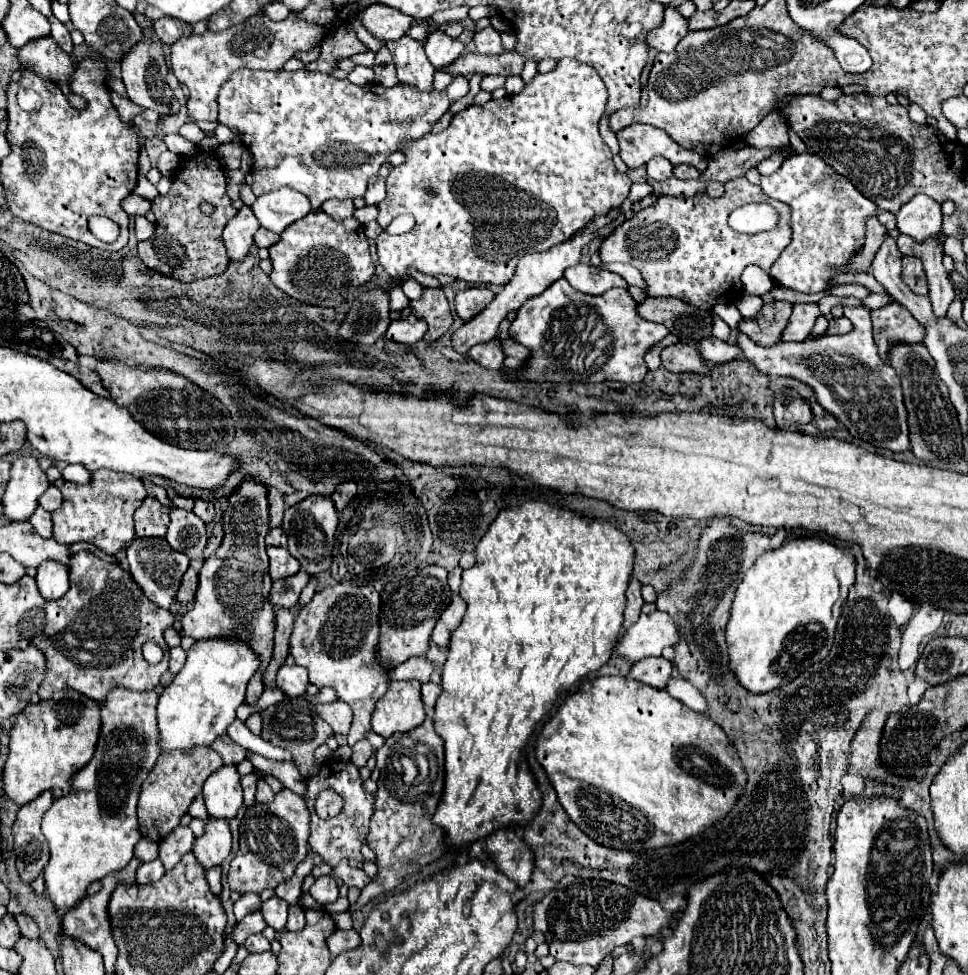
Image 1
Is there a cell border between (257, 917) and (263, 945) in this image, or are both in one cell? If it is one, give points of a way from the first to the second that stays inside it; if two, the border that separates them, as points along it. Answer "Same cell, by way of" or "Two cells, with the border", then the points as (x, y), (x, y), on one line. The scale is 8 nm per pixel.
Two cells, with the border (243, 945), (245, 943), (245, 940), (247, 939), (247, 936), (262, 933)

